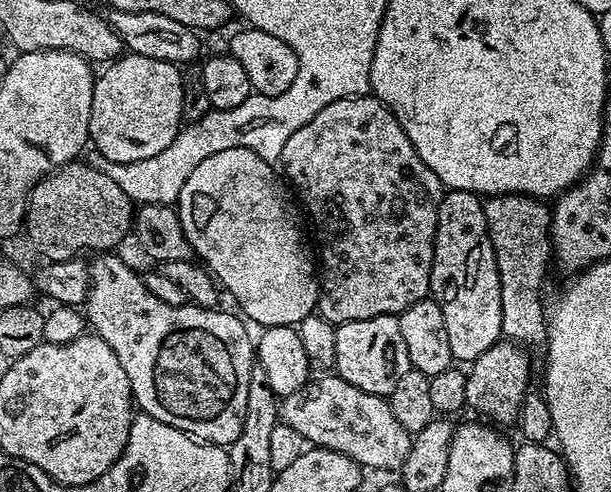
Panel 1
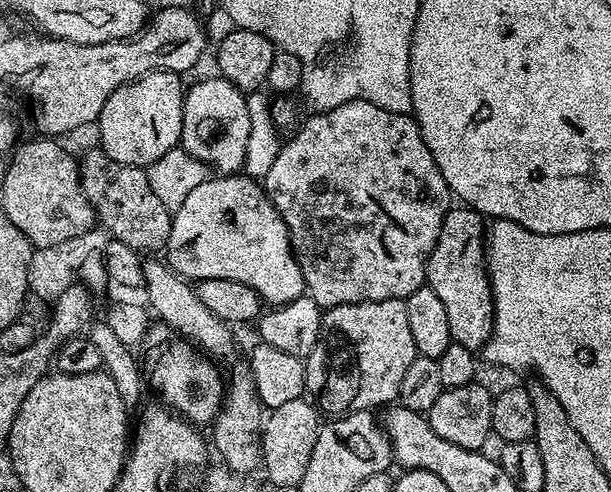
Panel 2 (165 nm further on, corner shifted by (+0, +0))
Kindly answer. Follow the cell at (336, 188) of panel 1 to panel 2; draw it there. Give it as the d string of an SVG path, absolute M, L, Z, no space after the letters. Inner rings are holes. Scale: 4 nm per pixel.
M347 100L342 106L334 106L328 112L312 114L312 117L304 125L302 124L291 133L293 136L285 144L283 141L279 145L274 163L262 178L262 187L270 203L278 210L282 222L286 222L292 252L302 270L305 293L322 310L358 302L407 300L410 294L414 294L414 290L425 287L428 259L438 242L442 222L450 207L450 193L446 186L446 178L442 178L442 170L438 170L438 162L434 162L434 154L430 154L415 119L402 112L382 110L382 106L374 106L374 102Z

